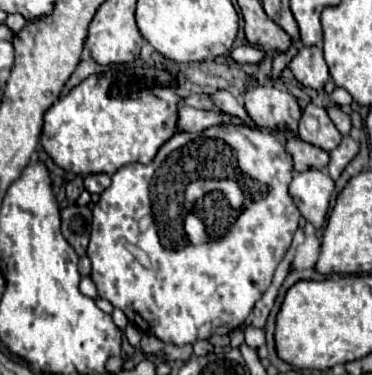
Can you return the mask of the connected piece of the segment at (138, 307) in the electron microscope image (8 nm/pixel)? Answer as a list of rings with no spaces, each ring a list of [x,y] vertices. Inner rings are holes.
[[[215,126],[199,134],[177,132],[161,146],[147,166],[127,164],[119,168],[111,176],[111,186],[93,208],[93,232],[87,256],[91,260],[91,280],[99,296],[123,310],[129,322],[141,332],[177,346],[211,338],[219,326],[227,330],[239,328],[255,302],[269,288],[273,272],[299,228],[301,214],[287,194],[291,170],[291,156],[285,152],[283,144],[271,132],[251,130],[247,126]],[[159,162],[223,162],[223,174],[219,174],[219,178],[195,174],[195,178],[187,182],[187,190],[183,190],[183,202],[159,202]],[[141,252],[147,254],[151,262],[143,262],[139,258]]]

